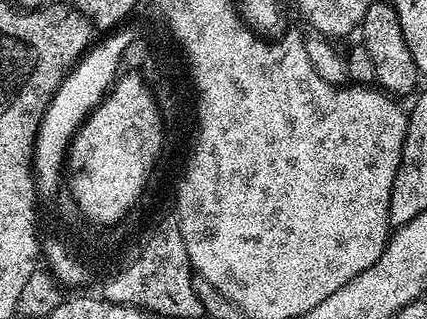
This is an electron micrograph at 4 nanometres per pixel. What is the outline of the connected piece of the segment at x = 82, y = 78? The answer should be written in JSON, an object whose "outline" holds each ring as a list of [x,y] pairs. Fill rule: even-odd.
{"outline":[[[126,27],[118,28],[109,34],[101,43],[96,42],[69,70],[63,83],[58,87],[47,111],[40,123],[34,145],[34,172],[38,196],[46,201],[56,200],[63,185],[63,174],[68,158],[69,144],[81,128],[85,118],[96,108],[98,102],[112,88],[118,76],[122,55],[131,41],[137,38],[136,32]]]}

